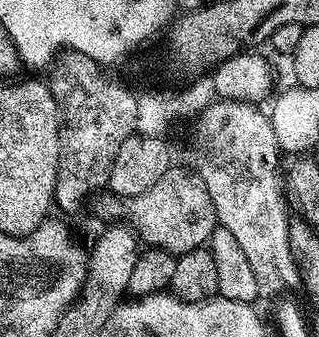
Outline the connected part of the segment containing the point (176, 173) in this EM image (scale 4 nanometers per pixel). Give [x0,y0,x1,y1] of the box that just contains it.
[94,166,219,254]

